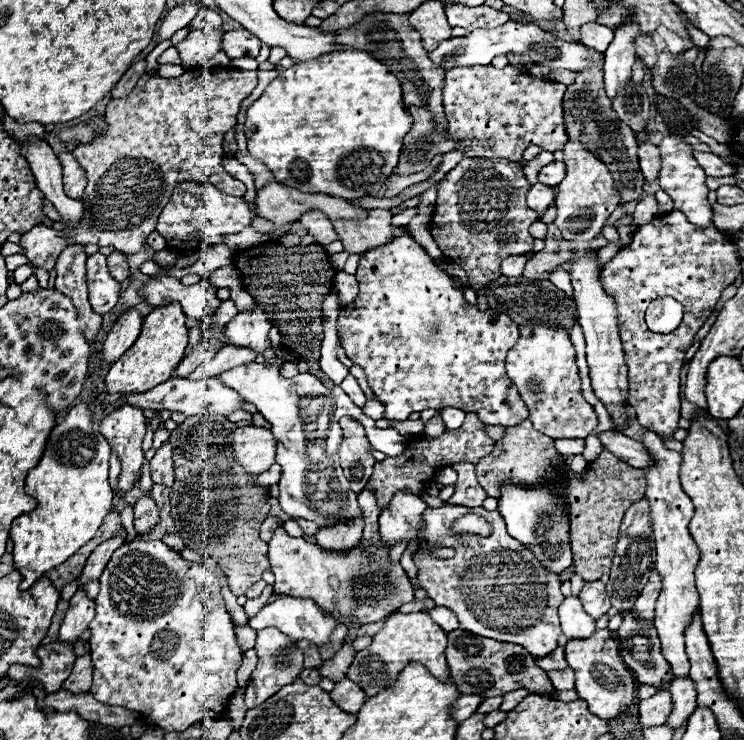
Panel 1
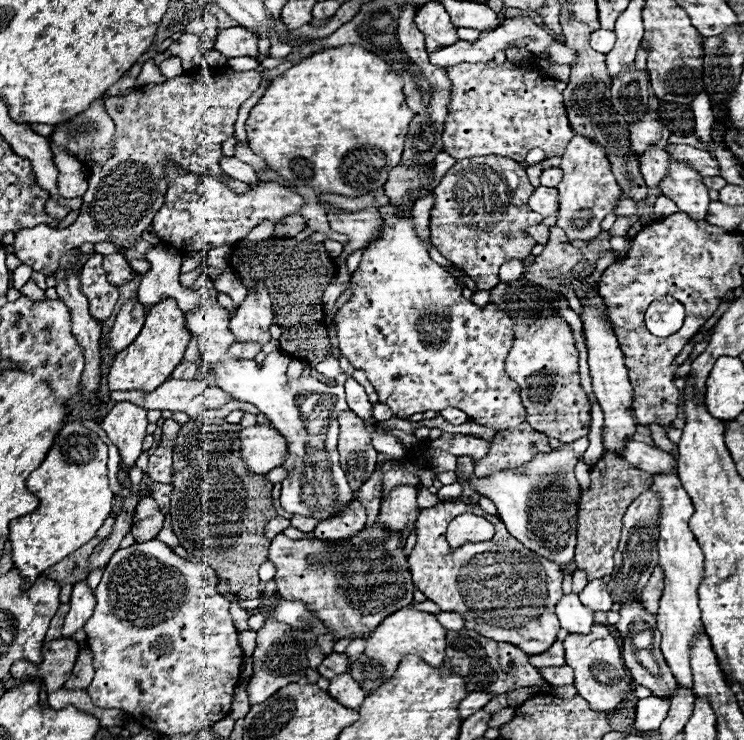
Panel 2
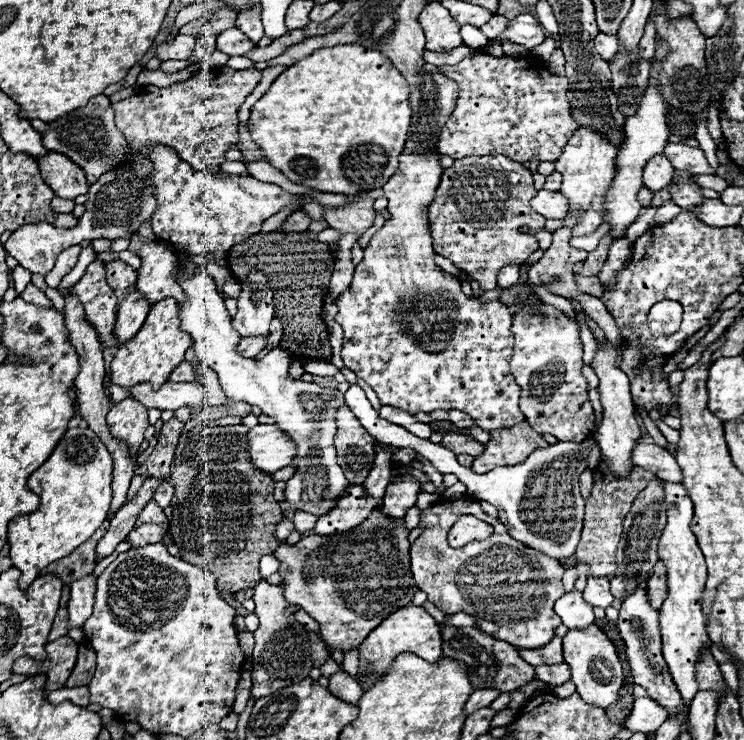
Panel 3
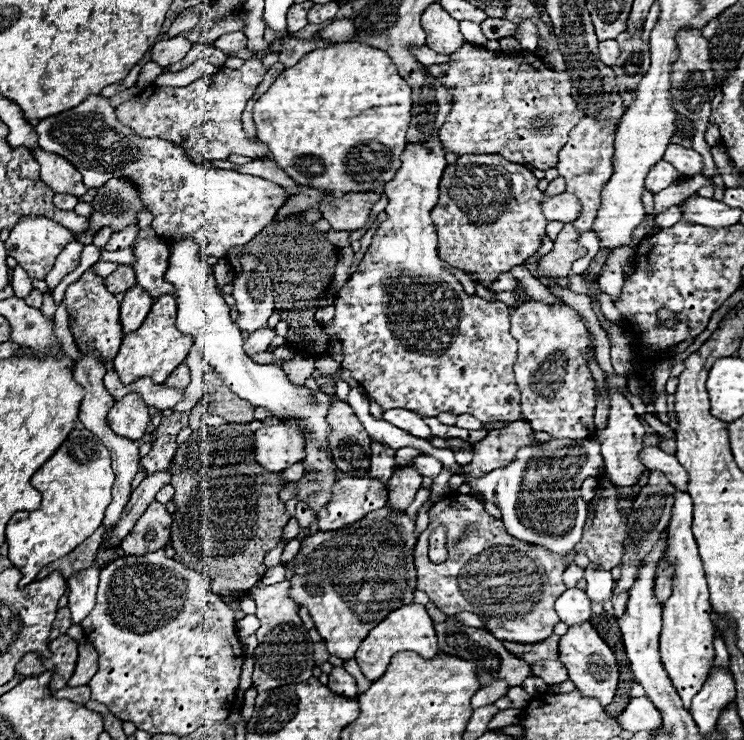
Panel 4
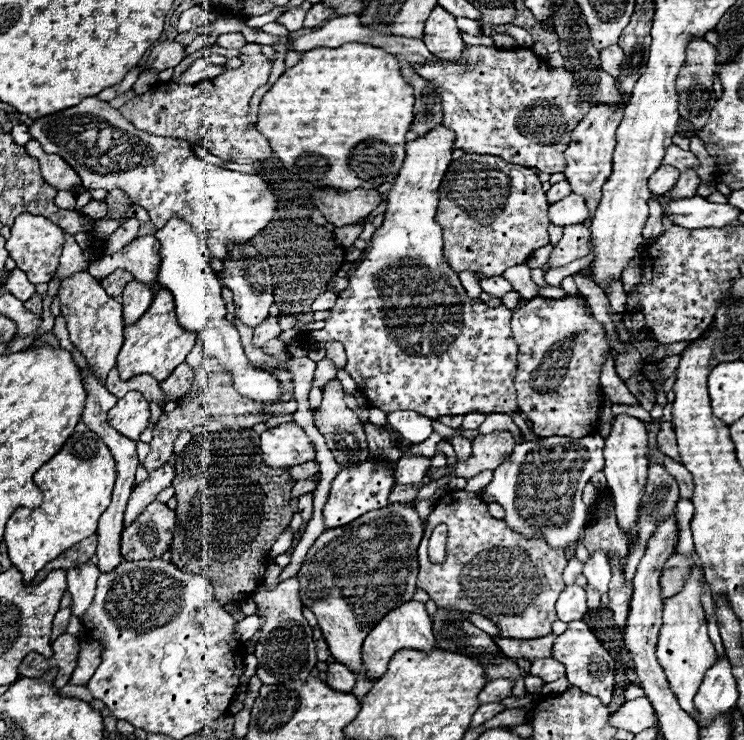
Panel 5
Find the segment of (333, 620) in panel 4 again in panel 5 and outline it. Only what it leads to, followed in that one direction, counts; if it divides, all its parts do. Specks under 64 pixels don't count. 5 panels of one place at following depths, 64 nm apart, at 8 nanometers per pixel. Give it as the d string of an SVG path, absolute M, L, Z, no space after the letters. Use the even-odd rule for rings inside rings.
M390 504L382 510L374 510L370 514L364 514L362 518L356 518L354 522L330 528L324 534L318 536L318 540L312 544L312 548L306 554L306 562L300 568L300 594L304 606L310 606L312 612L318 618L318 626L322 628L322 634L328 642L330 654L348 666L354 674L362 674L370 682L376 678L368 676L364 662L362 662L362 642L390 610L396 606L410 602L414 588L416 588L416 576L418 576L418 544L424 534L424 524L418 516L418 512L410 504Z

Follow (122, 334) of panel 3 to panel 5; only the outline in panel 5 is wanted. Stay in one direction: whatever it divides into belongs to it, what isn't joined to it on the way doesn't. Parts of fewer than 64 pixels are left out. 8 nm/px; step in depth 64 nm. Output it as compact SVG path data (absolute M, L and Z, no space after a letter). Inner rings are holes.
M132 280L132 282L126 284L122 298L124 298L124 302L122 302L124 322L134 324L150 308L152 298L154 298L154 290L148 284Z

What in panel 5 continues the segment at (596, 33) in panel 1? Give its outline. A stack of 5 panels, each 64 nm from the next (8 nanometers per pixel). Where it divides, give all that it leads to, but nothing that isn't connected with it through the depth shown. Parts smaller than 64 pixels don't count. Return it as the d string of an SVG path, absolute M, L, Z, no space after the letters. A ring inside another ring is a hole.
M612 46L612 48L606 48L602 54L600 54L600 62L602 62L602 68L612 74L614 78L620 78L620 68L622 68L622 48L620 46Z

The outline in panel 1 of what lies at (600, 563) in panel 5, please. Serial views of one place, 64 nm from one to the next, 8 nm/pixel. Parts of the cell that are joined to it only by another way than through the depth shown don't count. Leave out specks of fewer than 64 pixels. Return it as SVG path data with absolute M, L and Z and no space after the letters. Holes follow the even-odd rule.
M600 580L596 582L586 582L586 586L582 588L580 596L578 596L584 604L584 610L592 616L592 618L598 618L602 614L606 614L610 610L610 598L608 598L608 592L606 592L606 584L602 584Z

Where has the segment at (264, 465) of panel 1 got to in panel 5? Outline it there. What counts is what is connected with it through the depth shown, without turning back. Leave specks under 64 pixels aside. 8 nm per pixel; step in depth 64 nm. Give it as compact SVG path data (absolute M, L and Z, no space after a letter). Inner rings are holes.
M280 424L260 434L262 458L268 466L290 468L316 458L316 448L306 432L296 424Z

